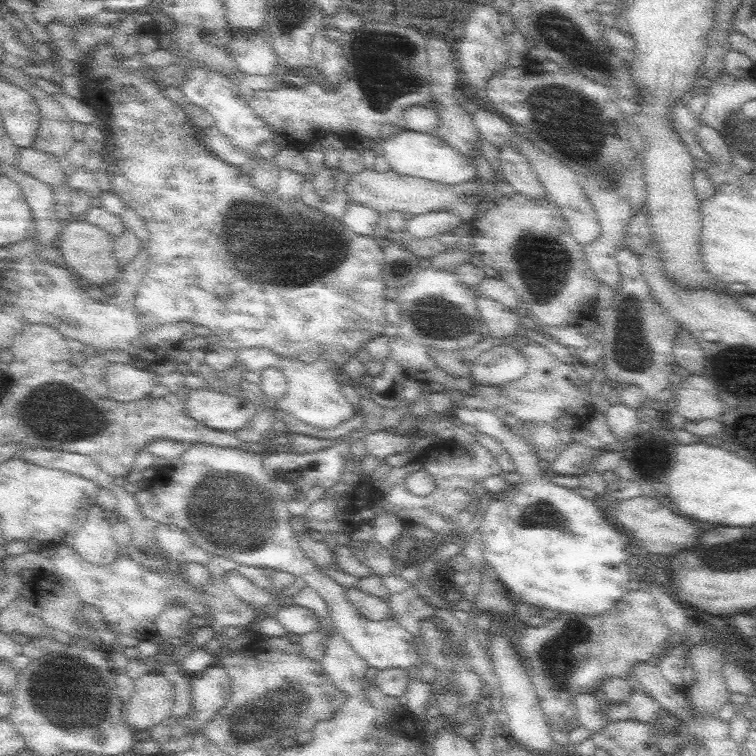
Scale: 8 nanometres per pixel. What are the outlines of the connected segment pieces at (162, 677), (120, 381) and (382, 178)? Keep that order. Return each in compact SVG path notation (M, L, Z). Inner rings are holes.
M153 669L135 680L135 689L123 707L123 715L139 736L156 725L170 721L175 690L164 672Z
M131 363L110 364L106 367L109 398L132 402L148 396L157 385L157 375L150 368L136 368Z
M365 168L362 172L351 176L348 184L345 184L345 191L348 193L350 201L375 208L381 217L391 210L400 211L409 216L443 210L457 214L464 222L468 223L471 223L475 218L475 212L487 194L493 196L493 200L496 201L502 196L500 181L494 183L487 180L475 181L475 179L472 179L467 183L447 185L446 183L433 183L413 176L402 176L392 170L378 172L375 168L372 170Z

